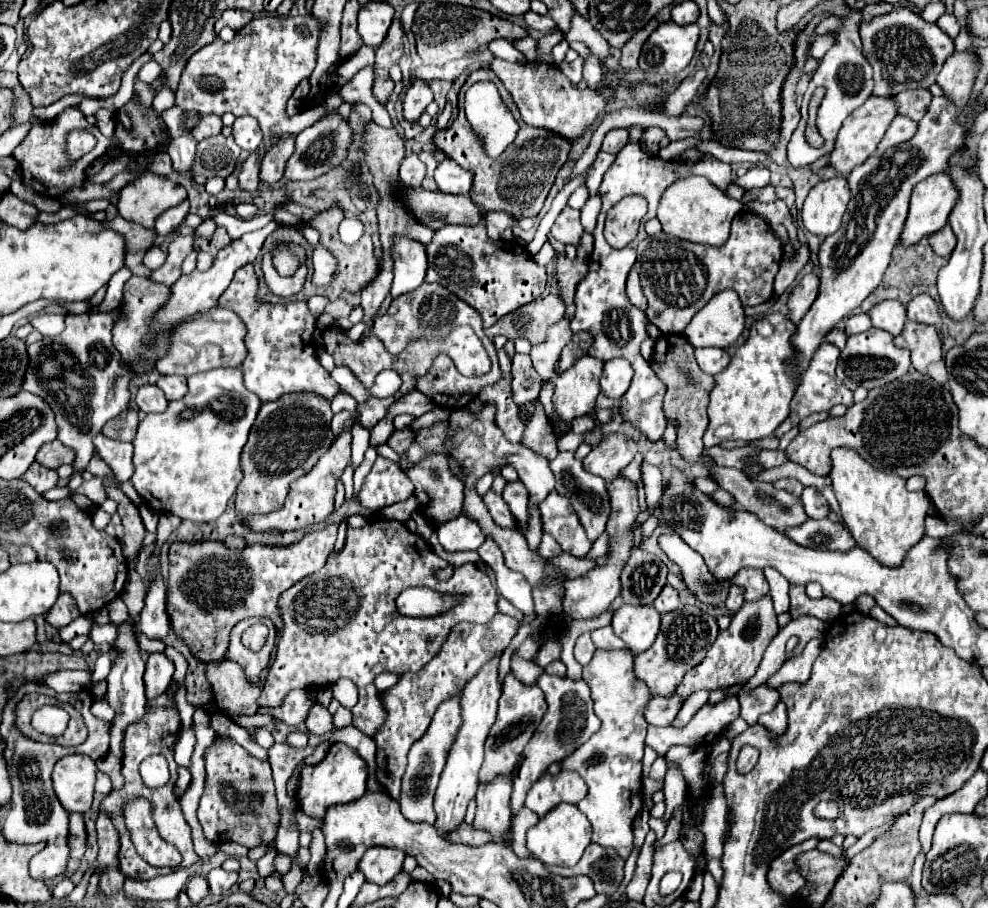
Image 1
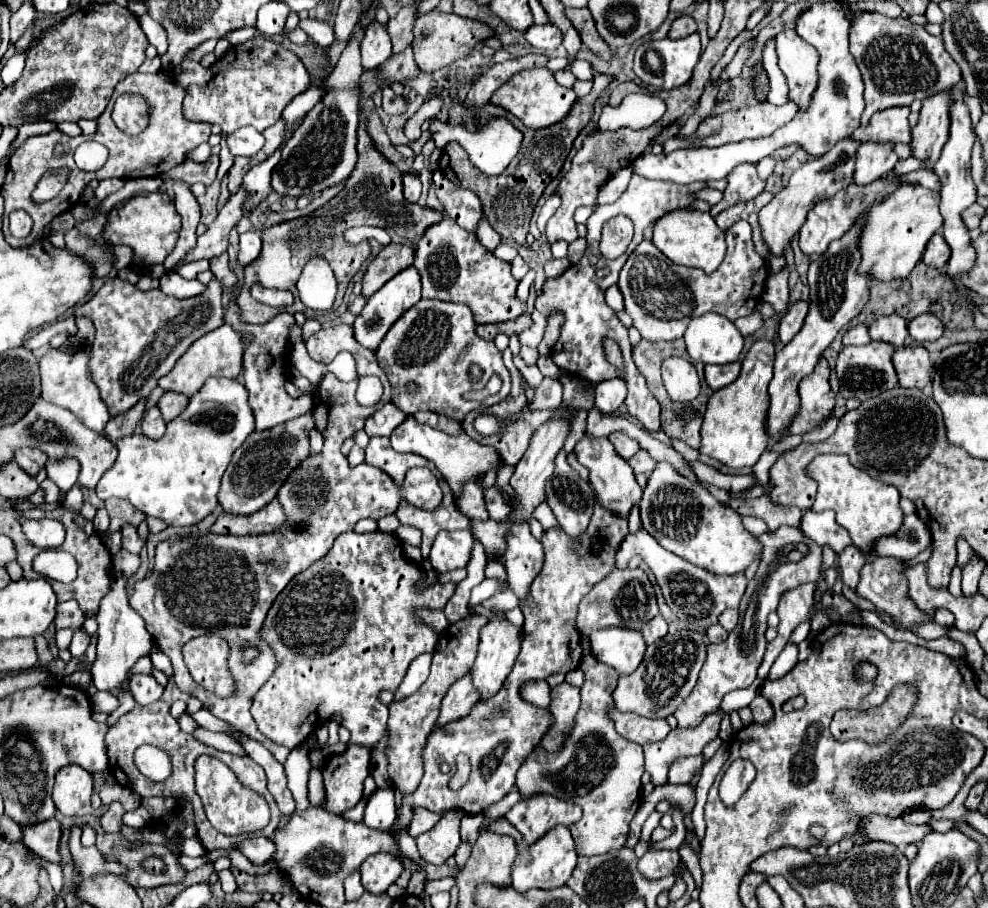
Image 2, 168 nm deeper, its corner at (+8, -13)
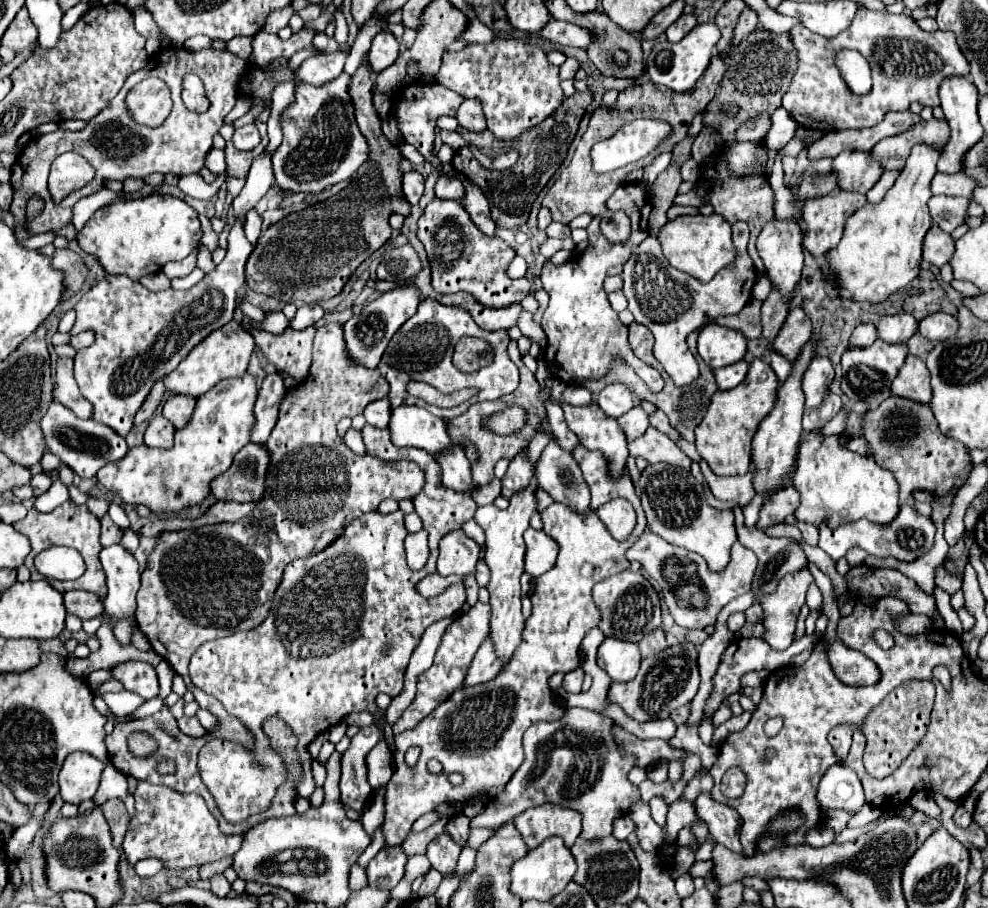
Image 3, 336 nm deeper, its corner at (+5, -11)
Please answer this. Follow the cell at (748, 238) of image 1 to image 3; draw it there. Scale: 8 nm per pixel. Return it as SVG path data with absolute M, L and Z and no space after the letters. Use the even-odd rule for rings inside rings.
M735 221L731 229L737 253L735 263L727 265L727 269L721 269L709 283L701 283L699 279L671 267L661 253L657 237L653 235L637 245L629 261L623 265L623 293L629 301L629 311L637 323L645 325L655 335L655 357L677 387L691 385L699 377L697 359L691 355L685 337L691 331L715 321L717 317L739 313L751 301L757 275L755 265L747 253L749 225L745 221Z

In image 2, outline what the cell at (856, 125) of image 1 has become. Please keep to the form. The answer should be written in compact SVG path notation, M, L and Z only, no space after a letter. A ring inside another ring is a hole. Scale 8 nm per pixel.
M842 139L838 141L826 155L804 163L798 171L792 173L788 185L774 195L774 199L758 213L758 223L762 229L762 241L768 247L768 251L774 257L784 257L786 247L790 241L800 233L800 227L804 225L806 213L820 201L836 195L840 189L848 187L852 183L852 173L854 173L854 153L860 143L852 139Z

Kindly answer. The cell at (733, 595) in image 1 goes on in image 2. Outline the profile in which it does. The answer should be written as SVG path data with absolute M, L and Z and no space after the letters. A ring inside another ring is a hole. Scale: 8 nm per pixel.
M728 609L720 615L720 625L726 629L726 631L732 631L738 623L738 609Z

